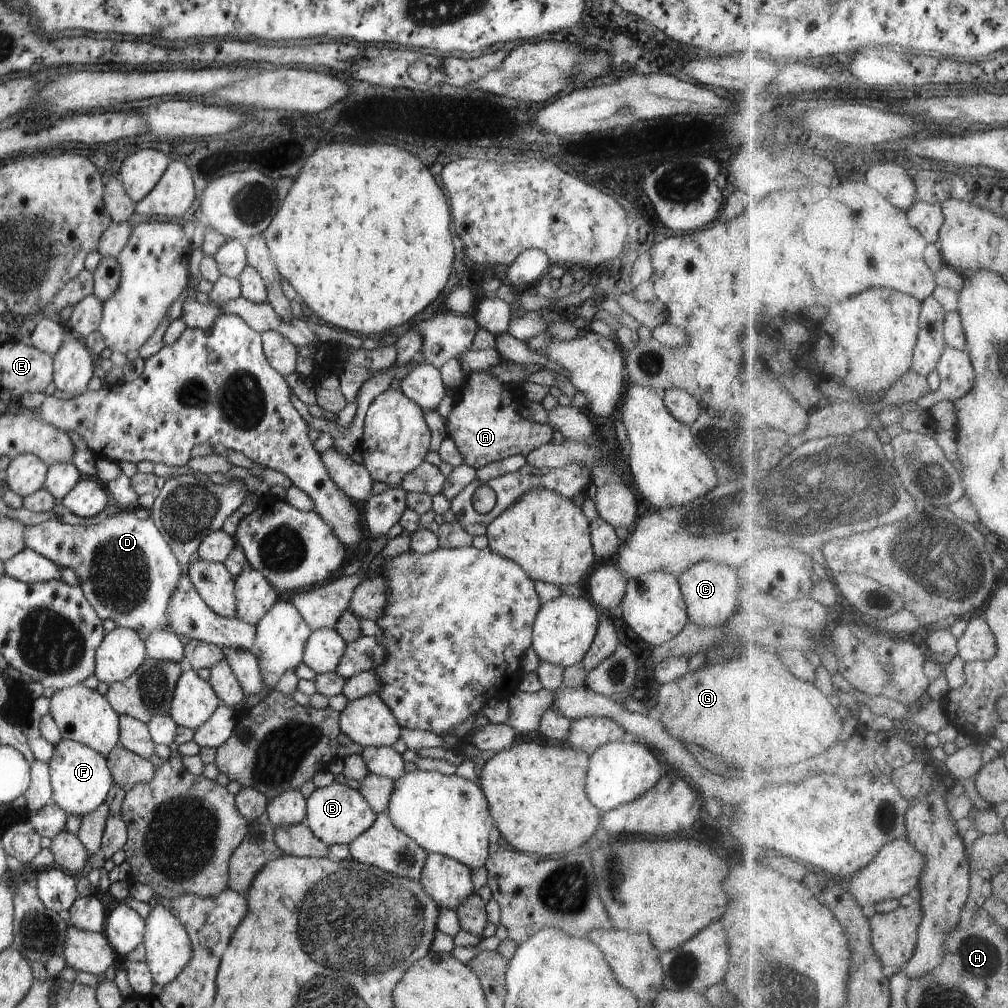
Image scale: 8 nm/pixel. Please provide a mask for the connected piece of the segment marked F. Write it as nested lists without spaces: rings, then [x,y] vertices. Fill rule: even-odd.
[[[62,739],[54,745],[54,752],[48,764],[53,794],[52,802],[69,815],[82,817],[84,814],[94,812],[102,802],[105,802],[114,783],[106,757],[89,746],[70,739]]]

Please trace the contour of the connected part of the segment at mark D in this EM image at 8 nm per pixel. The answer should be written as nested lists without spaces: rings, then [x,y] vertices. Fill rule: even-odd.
[[[120,509],[115,516],[88,526],[67,525],[55,518],[35,526],[26,525],[24,546],[52,560],[58,566],[72,568],[80,588],[98,616],[103,621],[112,620],[116,627],[126,627],[135,631],[144,628],[150,633],[166,628],[168,600],[176,592],[182,574],[186,573],[176,560],[172,548],[166,544],[160,529],[149,518],[141,520],[130,510]]]

